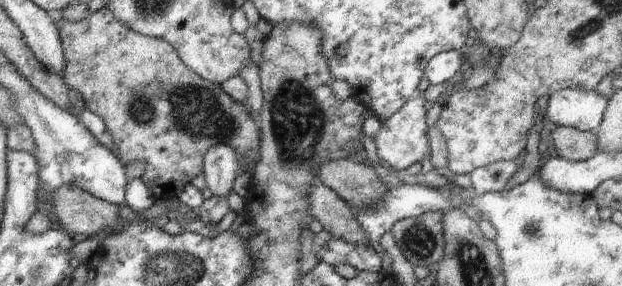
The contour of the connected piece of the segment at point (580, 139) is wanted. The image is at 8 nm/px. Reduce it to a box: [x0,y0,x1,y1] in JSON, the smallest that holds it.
[551,126,598,162]

